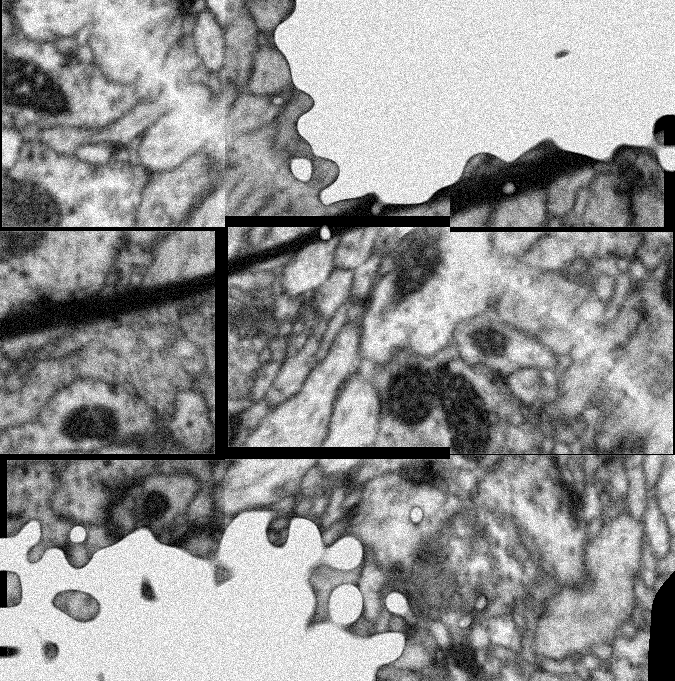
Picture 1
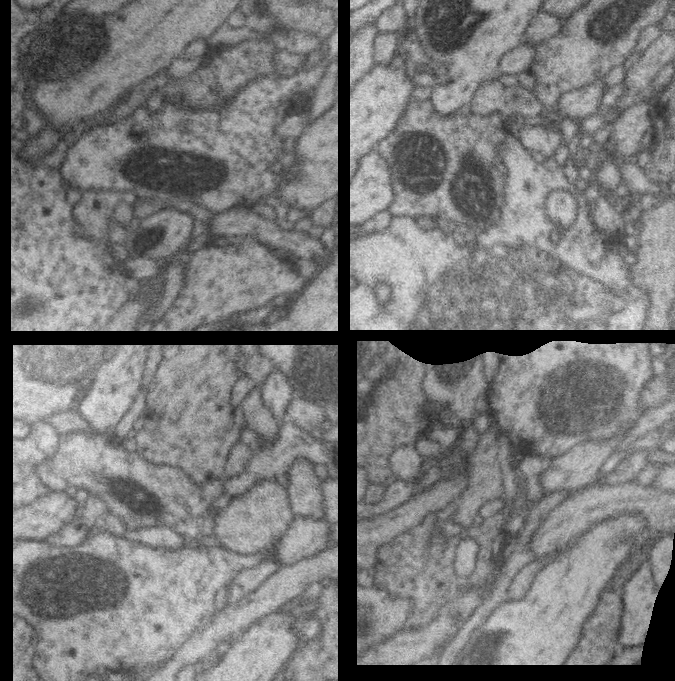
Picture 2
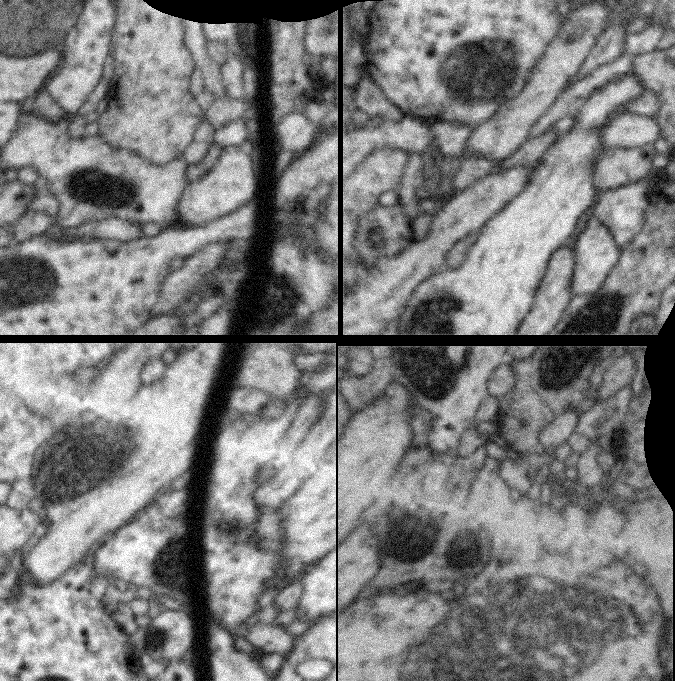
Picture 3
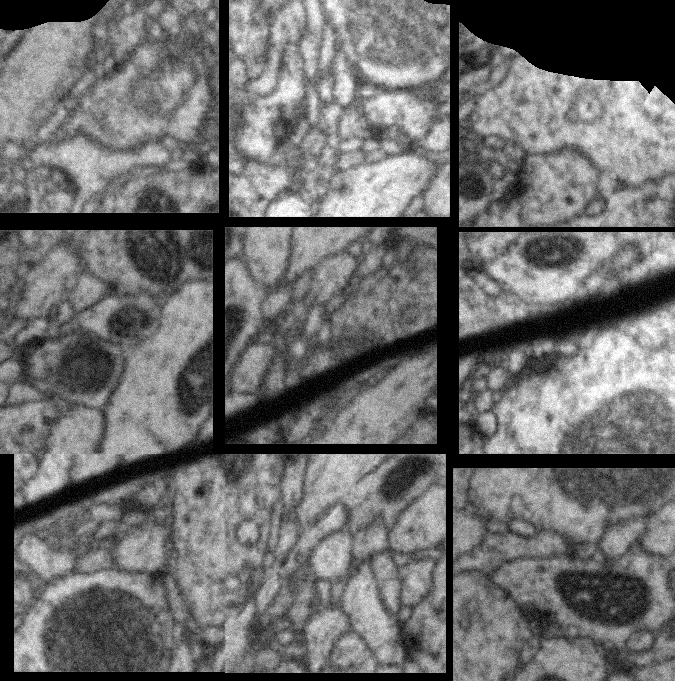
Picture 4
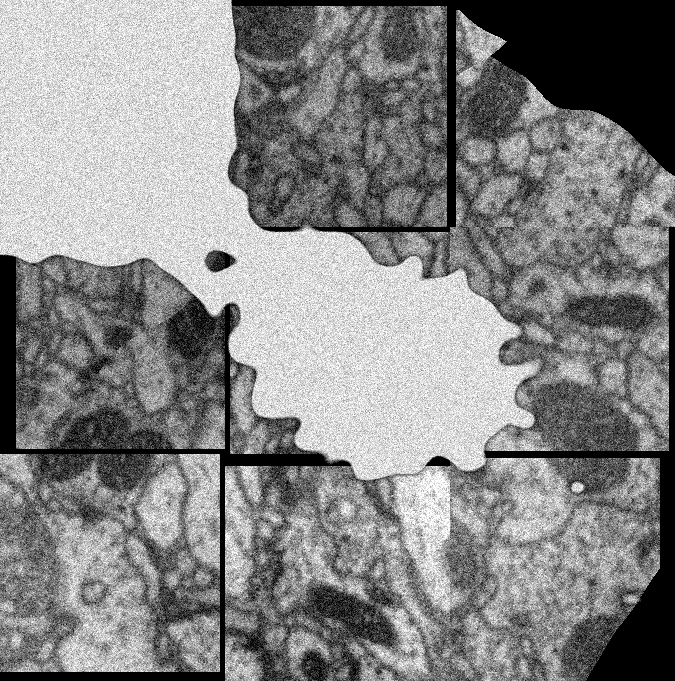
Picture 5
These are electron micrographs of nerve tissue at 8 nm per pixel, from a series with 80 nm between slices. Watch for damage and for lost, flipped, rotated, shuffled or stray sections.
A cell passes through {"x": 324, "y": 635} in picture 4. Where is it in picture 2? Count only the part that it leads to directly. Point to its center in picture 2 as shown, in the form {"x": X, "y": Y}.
{"x": 294, "y": 441}

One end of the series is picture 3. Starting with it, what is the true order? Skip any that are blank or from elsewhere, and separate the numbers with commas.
3, 2, 5, 1, 4

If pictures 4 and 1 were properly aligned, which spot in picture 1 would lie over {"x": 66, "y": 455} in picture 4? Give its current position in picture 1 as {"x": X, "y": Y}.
{"x": 545, "y": 199}

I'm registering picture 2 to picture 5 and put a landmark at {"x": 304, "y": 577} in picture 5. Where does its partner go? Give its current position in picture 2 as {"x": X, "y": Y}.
{"x": 216, "y": 164}

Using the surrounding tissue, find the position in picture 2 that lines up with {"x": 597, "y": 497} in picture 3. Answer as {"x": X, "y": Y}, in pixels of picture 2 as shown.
{"x": 629, "y": 180}

